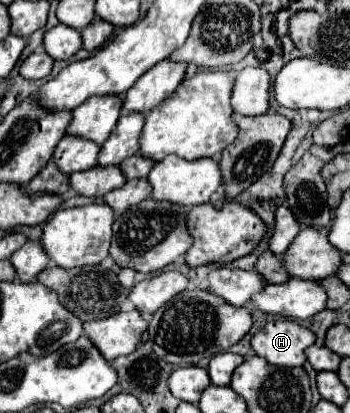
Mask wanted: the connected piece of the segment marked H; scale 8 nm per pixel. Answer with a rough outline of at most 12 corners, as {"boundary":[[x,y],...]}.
{"boundary":[[275,319],[251,347],[277,367],[299,367],[311,329]]}

